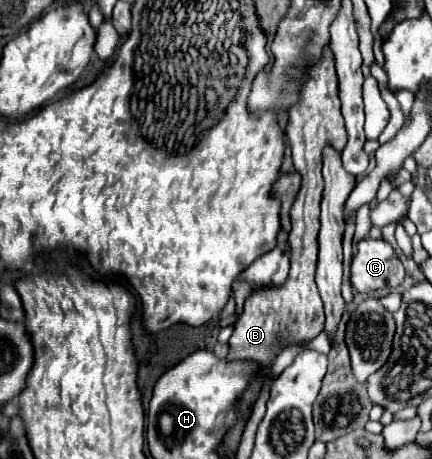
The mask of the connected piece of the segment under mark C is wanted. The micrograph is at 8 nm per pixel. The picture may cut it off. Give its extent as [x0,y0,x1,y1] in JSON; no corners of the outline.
[351,238,405,292]

